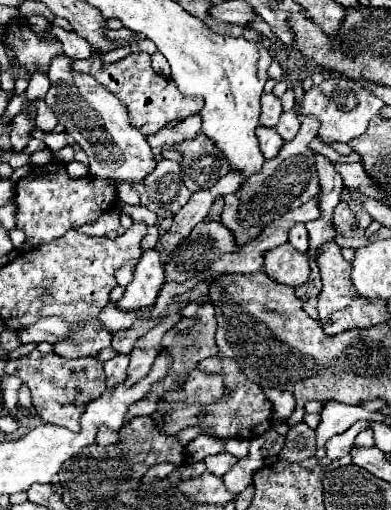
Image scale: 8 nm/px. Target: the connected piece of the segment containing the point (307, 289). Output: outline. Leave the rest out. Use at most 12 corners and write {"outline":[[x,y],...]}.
{"outline":[[310,262],[310,280],[296,288],[304,310],[318,320],[318,294],[322,290],[320,268]]}

